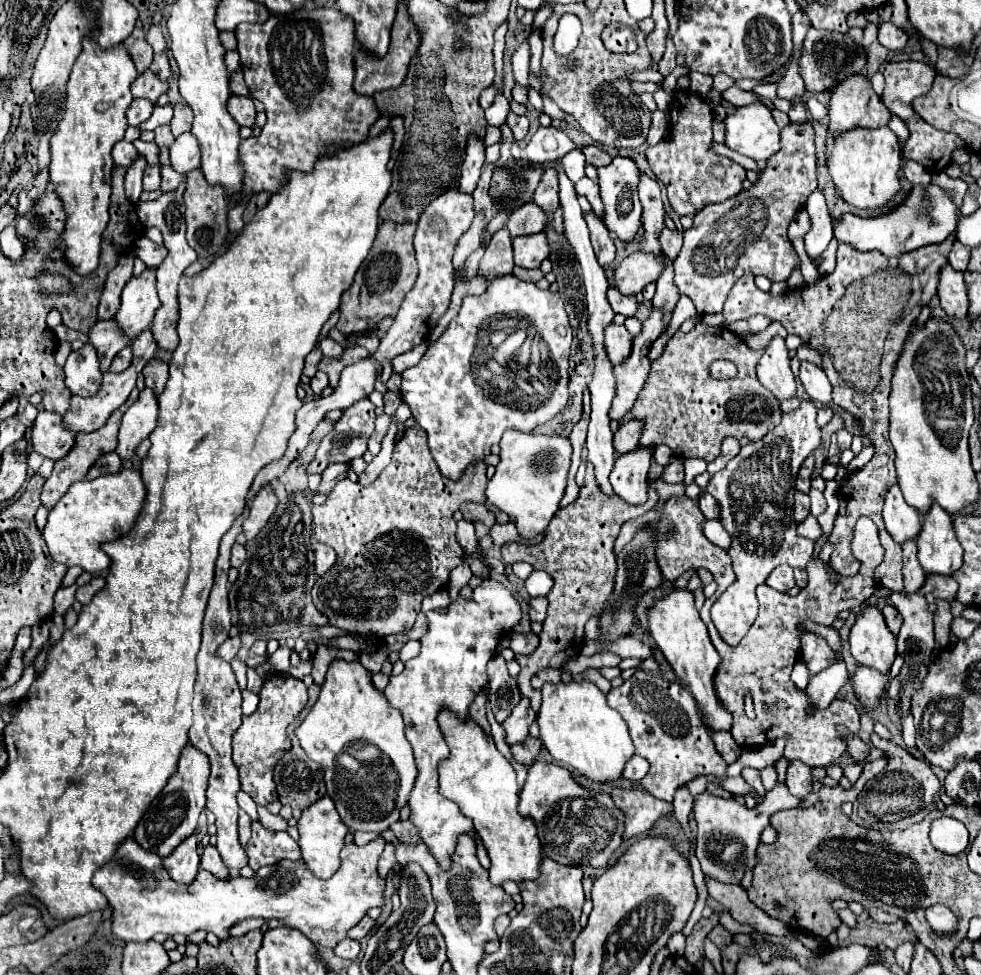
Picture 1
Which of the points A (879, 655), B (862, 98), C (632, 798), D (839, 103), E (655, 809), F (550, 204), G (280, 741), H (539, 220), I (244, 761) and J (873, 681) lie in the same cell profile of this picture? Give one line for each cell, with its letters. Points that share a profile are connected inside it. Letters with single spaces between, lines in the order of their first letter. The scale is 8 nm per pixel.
A
B D
C E
F
G I
H
J

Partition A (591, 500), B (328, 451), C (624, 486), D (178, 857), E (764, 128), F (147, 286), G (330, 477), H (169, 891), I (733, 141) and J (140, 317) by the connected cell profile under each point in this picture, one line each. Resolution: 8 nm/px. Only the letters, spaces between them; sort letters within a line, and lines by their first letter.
A
B
C
D
E I
F J
G
H

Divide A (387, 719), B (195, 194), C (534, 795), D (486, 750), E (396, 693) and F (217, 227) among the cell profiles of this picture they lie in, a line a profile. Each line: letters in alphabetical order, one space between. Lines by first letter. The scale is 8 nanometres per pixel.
A
B F
C
D
E

